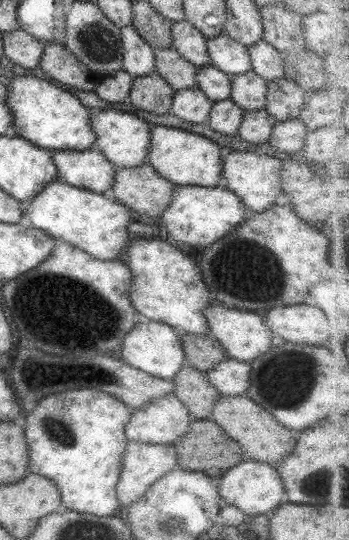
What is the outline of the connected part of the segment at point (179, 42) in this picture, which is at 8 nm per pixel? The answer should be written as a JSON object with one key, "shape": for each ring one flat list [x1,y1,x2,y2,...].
{"shape":[[182,20,171,23,171,44,177,53,197,67,209,64,209,56,204,38,198,29]]}

